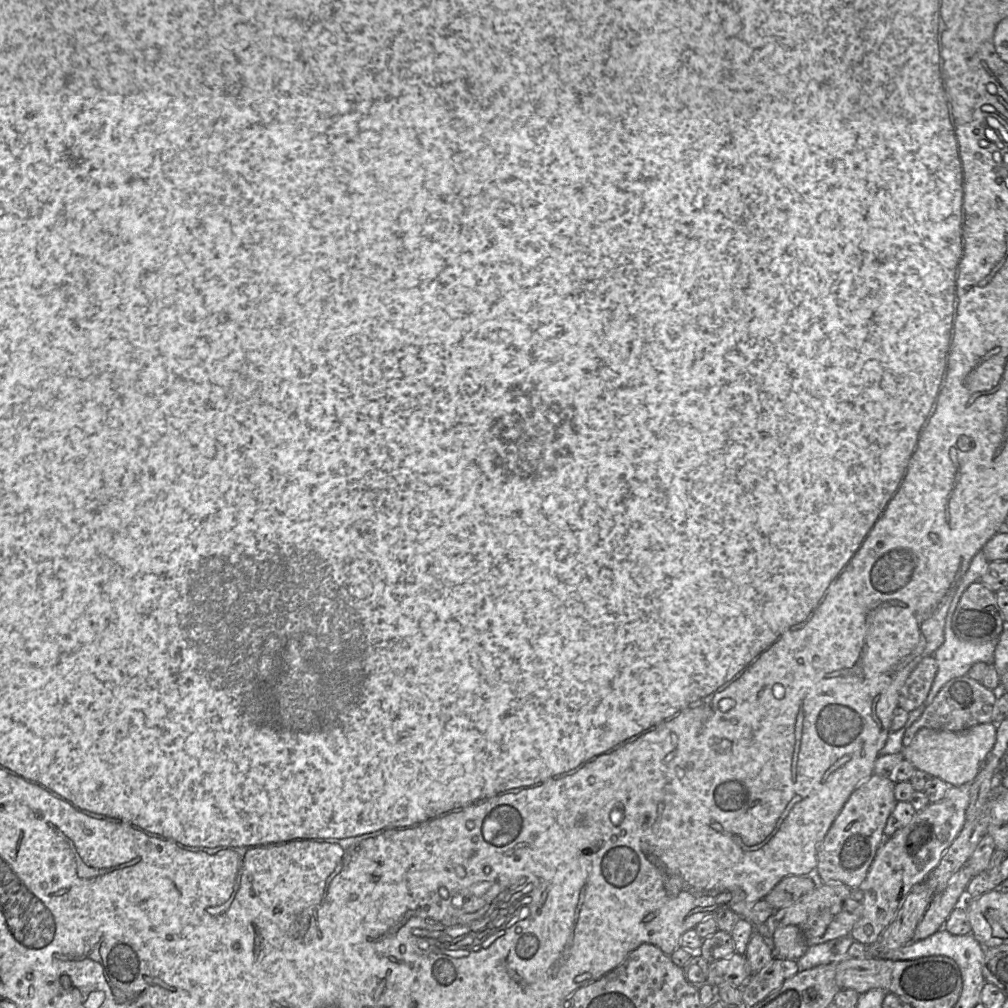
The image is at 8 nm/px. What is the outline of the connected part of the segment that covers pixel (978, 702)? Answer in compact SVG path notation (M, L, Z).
M967 675L950 680L941 688L921 716L905 731L902 739L903 747L912 742L915 734L921 728L959 732L978 724L993 723L992 714L996 699L995 692Z

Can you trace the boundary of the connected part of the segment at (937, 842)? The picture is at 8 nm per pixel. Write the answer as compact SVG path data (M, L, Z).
M971 783L949 786L942 800L929 803L915 813L911 822L885 838L859 888L864 897L863 912L850 932L855 942L873 944L896 916L912 888L925 881L938 865L942 855L962 830L970 799Z

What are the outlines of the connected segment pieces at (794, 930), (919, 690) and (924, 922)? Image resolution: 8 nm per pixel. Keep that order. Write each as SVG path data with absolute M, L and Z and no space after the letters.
M798 926L777 927L772 937L774 958L798 960L808 949L808 944Z
M933 655L923 658L911 672L900 690L898 706L911 712L927 698L938 670Z
M964 865L949 879L943 890L934 894L914 931L912 941L922 940L934 934L943 928L952 910L956 907L965 908L965 902L969 898L966 888L971 879L967 865Z

